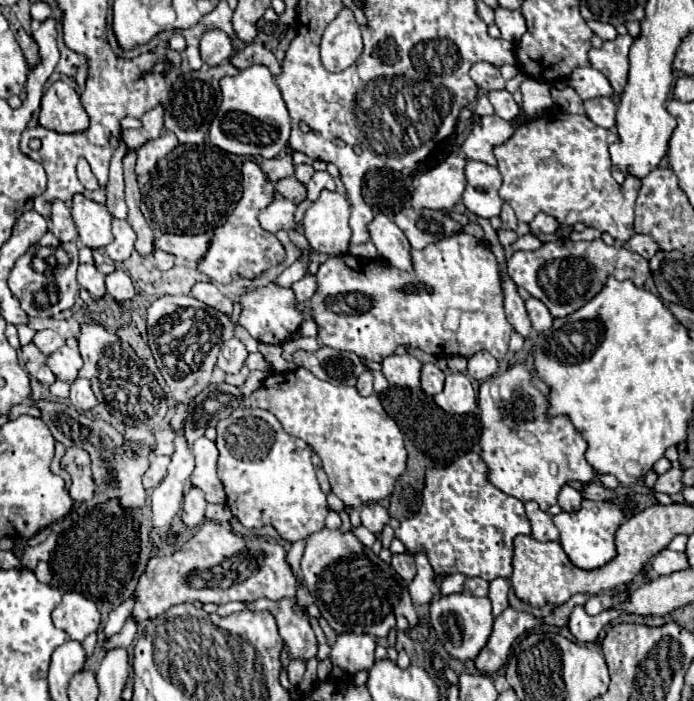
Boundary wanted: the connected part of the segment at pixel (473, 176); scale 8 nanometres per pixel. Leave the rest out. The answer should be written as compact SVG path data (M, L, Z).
M467 160L465 164L467 186L463 192L463 204L477 216L493 218L499 216L503 200L499 198L501 176L495 166L485 162Z

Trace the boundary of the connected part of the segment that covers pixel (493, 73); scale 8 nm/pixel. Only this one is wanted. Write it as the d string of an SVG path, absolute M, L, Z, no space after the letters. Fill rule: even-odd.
M477 62L477 64L471 66L469 76L471 76L473 82L475 82L481 90L485 90L485 92L491 92L491 90L503 90L503 88L505 88L505 80L503 80L499 68L493 66L493 64Z

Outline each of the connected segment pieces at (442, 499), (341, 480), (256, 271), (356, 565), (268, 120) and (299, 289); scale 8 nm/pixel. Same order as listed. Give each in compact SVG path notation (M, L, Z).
M475 452L459 456L447 468L427 470L419 512L403 520L401 528L395 530L395 538L407 546L409 554L419 548L427 550L437 574L461 572L489 582L511 576L513 538L517 534L531 534L523 502L501 492L487 480L487 466Z
M297 368L289 372L271 372L263 380L263 384L249 396L249 402L253 408L269 410L281 422L287 434L305 440L313 448L313 452L323 462L323 470L331 482L333 494L351 508L387 498L393 492L397 478L405 472L407 450L403 446L403 434L395 420L385 412L377 394L361 396L353 386L335 386L331 382L319 380L307 368Z
M245 160L241 174L243 174L243 196L241 196L239 204L235 206L235 210L231 212L227 222L223 226L217 226L211 232L209 248L207 248L205 256L195 264L199 272L207 274L211 280L221 282L221 284L229 284L235 278L251 278L253 280L285 260L285 248L281 246L281 242L275 238L275 234L263 230L257 220L259 212L275 200L277 192L265 190L271 182L257 162Z
M325 528L323 532L309 536L301 558L301 574L321 616L337 634L357 632L387 638L397 616L405 616L411 622L411 628L417 626L417 614L413 612L407 582L389 564L381 562L379 556L365 548L353 532L345 534L341 530Z
M255 64L251 68L241 70L237 76L221 78L221 94L221 106L207 134L211 144L237 156L261 158L277 158L287 148L291 118L273 74L265 66Z
M305 276L305 278L301 278L299 282L295 282L295 284L291 286L291 290L295 292L295 300L297 300L297 302L309 300L309 298L313 296L313 292L315 292L315 276Z

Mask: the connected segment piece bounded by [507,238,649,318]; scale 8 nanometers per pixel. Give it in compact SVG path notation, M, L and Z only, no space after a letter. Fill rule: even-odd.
M569 238L547 242L535 252L513 252L513 256L507 258L507 270L515 284L539 298L555 318L563 318L579 310L601 292L609 276L615 276L617 280L635 280L637 286L643 286L649 278L649 264L641 254L627 248L617 250L615 246L607 246L603 240L573 242Z

